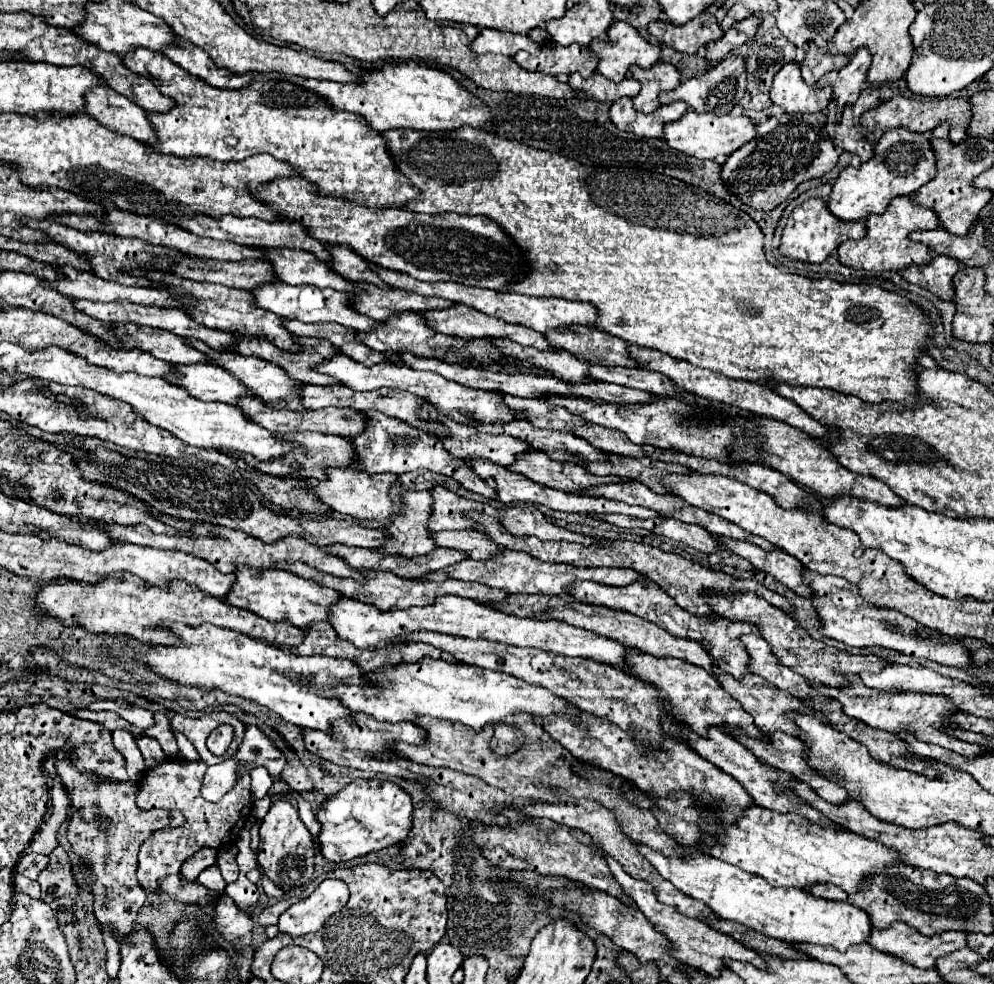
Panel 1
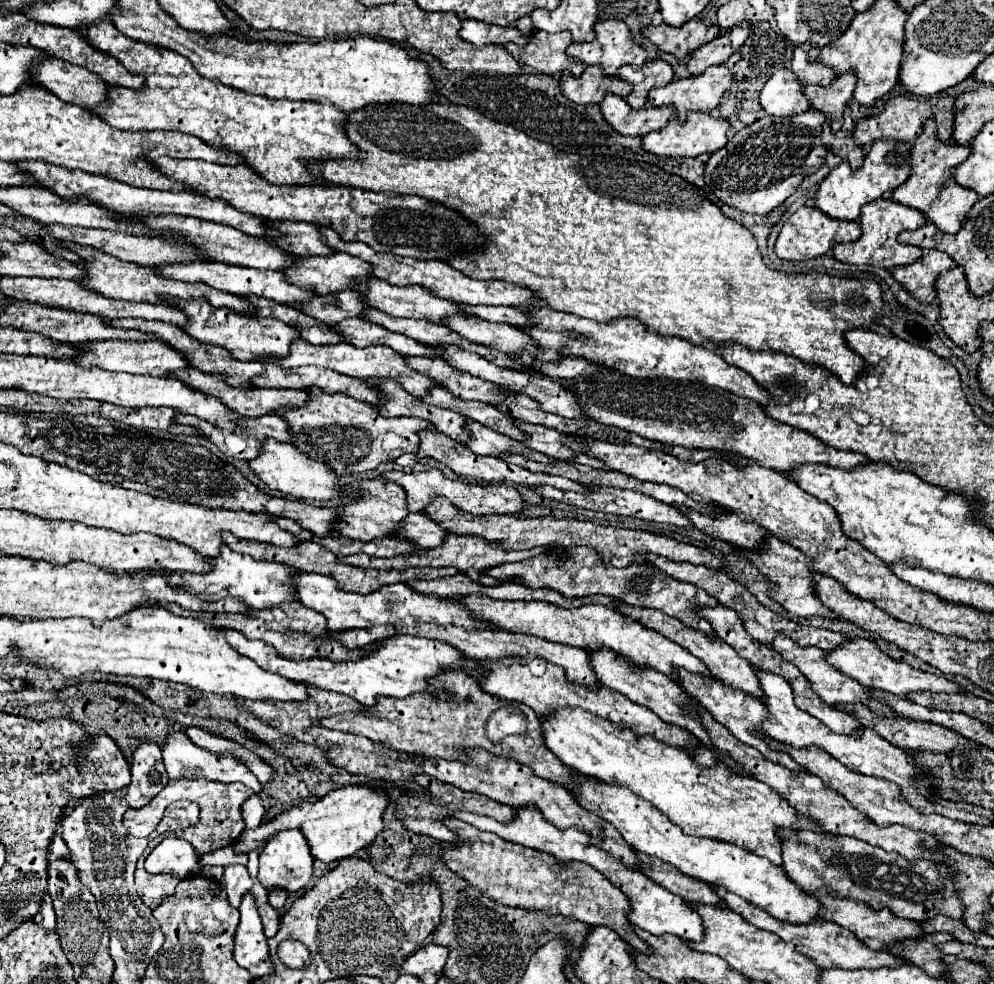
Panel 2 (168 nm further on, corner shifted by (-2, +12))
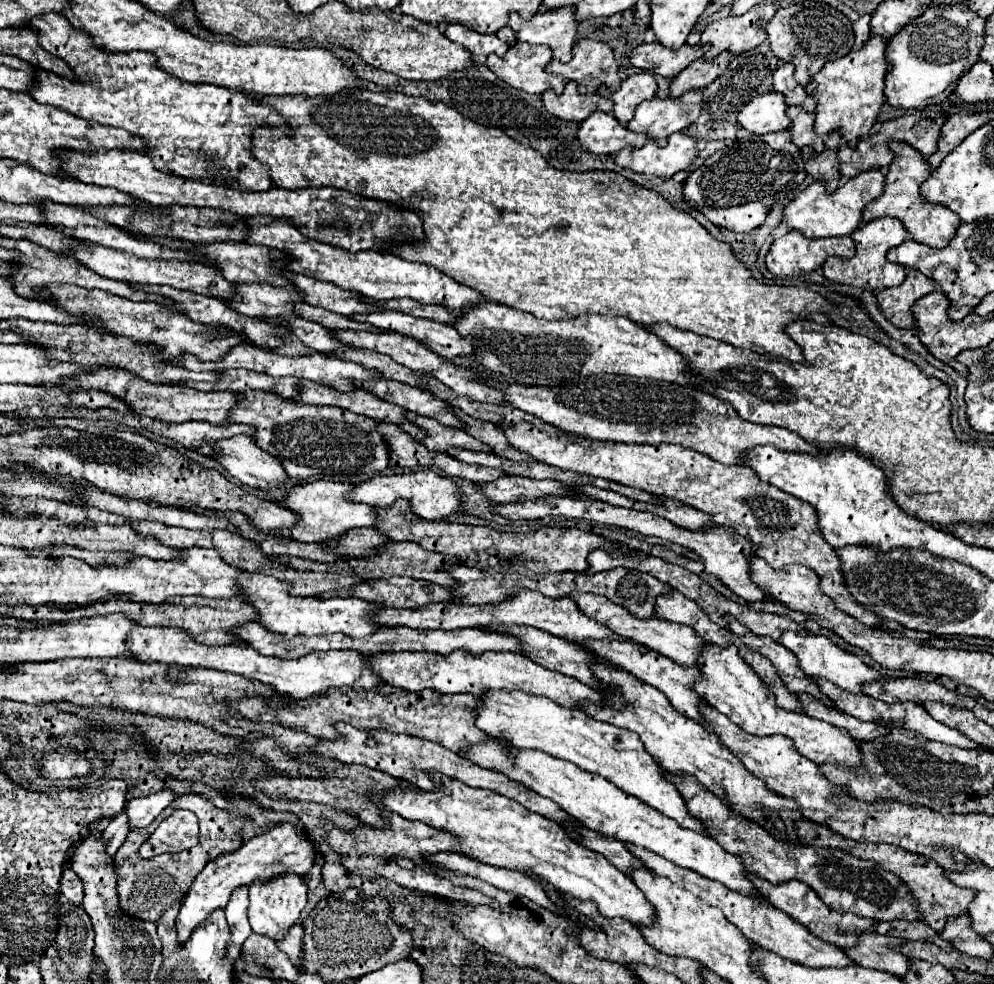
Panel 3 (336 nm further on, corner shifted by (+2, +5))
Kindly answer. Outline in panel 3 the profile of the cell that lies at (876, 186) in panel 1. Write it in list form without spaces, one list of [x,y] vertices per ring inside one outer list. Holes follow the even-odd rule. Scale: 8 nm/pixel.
[[[868,169],[868,173],[860,173],[860,177],[848,179],[834,193],[826,193],[824,181],[816,181],[798,193],[794,201],[784,207],[784,221],[790,229],[802,231],[806,237],[834,237],[834,235],[852,235],[862,221],[864,207],[878,199],[884,191],[886,175],[880,169]]]

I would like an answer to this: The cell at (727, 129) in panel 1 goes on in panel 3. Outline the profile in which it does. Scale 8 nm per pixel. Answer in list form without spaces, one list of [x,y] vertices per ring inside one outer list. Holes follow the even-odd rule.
[[[686,133],[670,135],[668,143],[656,145],[656,141],[648,141],[640,149],[620,149],[614,155],[614,161],[624,167],[646,175],[672,177],[674,173],[688,169],[698,159],[698,141]]]

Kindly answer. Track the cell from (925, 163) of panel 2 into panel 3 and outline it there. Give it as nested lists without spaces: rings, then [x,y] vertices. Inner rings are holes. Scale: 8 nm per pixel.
[[[896,141],[894,145],[890,145],[890,149],[896,151],[896,157],[888,167],[884,193],[876,201],[868,203],[868,207],[864,209],[862,221],[872,221],[878,217],[896,217],[904,223],[904,227],[908,229],[908,233],[912,235],[914,241],[920,241],[920,243],[936,247],[936,249],[946,247],[960,225],[960,217],[956,217],[956,213],[952,213],[950,209],[944,209],[944,205],[932,205],[932,203],[924,201],[924,197],[920,195],[920,185],[932,173],[926,157],[916,153],[916,149],[912,149],[912,145],[908,145],[904,141]]]

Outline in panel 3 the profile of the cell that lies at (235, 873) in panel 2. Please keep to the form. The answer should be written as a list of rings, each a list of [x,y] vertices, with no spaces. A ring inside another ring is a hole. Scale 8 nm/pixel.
[[[240,887],[240,889],[232,891],[232,897],[226,905],[226,919],[228,919],[228,927],[232,931],[232,939],[228,943],[228,953],[234,963],[242,949],[242,943],[252,933],[252,927],[248,923],[248,887]]]

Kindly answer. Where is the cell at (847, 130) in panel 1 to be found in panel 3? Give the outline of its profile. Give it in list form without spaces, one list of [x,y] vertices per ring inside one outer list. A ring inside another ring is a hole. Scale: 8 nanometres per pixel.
[[[830,133],[828,139],[824,141],[826,149],[822,153],[816,153],[814,149],[810,147],[804,147],[802,149],[802,157],[806,161],[806,171],[810,175],[814,175],[814,179],[824,179],[826,181],[826,191],[832,193],[838,185],[840,185],[840,175],[836,173],[836,169],[840,169],[836,165],[836,153],[838,153],[838,147],[840,147],[840,133]]]

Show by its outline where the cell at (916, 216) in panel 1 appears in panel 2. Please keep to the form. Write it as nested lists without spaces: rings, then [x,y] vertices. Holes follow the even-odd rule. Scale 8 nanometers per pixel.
[[[880,198],[868,206],[864,206],[862,214],[860,214],[860,226],[862,226],[862,236],[856,242],[848,242],[848,244],[840,244],[832,248],[832,254],[838,262],[844,264],[870,264],[870,266],[878,266],[878,268],[894,268],[894,266],[908,266],[912,262],[916,262],[916,258],[922,256],[922,250],[916,246],[900,246],[896,242],[898,234],[902,230],[916,230],[920,226],[926,224],[926,218],[908,208],[908,206],[900,206],[898,202],[892,202],[890,198]]]

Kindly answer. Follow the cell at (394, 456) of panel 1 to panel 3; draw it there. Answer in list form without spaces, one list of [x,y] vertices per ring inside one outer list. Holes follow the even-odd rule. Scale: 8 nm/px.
[[[270,391],[240,393],[242,401],[232,409],[230,423],[248,423],[256,427],[256,443],[274,455],[286,473],[300,481],[326,479],[340,483],[360,483],[390,465],[390,449],[378,431],[378,421],[360,417],[336,407],[296,403]]]

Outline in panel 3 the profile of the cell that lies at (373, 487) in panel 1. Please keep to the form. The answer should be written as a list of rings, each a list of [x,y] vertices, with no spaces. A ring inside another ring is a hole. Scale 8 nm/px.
[[[236,435],[232,439],[218,441],[214,449],[218,451],[214,459],[220,461],[232,477],[252,489],[272,491],[288,481],[288,473],[284,473],[280,461],[264,453],[252,437]]]

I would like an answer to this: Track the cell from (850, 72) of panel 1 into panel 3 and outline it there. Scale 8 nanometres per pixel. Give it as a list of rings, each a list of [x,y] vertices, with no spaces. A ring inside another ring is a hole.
[[[788,107],[788,117],[792,119],[792,143],[798,147],[814,145],[820,137],[814,133],[814,113],[808,113],[806,109],[800,107]]]

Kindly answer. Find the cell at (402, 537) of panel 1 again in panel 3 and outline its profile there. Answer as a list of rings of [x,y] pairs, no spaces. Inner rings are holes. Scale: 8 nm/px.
[[[310,481],[306,485],[296,485],[288,491],[288,499],[284,501],[284,507],[296,511],[302,519],[296,523],[294,529],[290,529],[290,537],[296,541],[314,541],[324,543],[332,541],[336,537],[342,537],[348,529],[356,527],[372,527],[378,521],[376,507],[354,503],[346,499],[348,493],[352,493],[354,485],[350,483],[336,483],[336,481]]]

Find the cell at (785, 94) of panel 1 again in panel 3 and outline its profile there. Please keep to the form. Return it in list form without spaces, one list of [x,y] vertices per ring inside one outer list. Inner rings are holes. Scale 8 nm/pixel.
[[[768,91],[744,105],[744,109],[738,113],[738,123],[756,135],[782,131],[792,125],[792,121],[788,121],[786,109],[788,105],[784,101],[784,95]]]

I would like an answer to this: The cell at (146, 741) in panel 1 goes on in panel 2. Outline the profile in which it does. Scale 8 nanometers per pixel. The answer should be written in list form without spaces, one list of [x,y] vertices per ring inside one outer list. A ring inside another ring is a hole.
[[[144,742],[132,758],[132,784],[124,796],[128,808],[146,806],[166,784],[168,774],[158,744]]]

